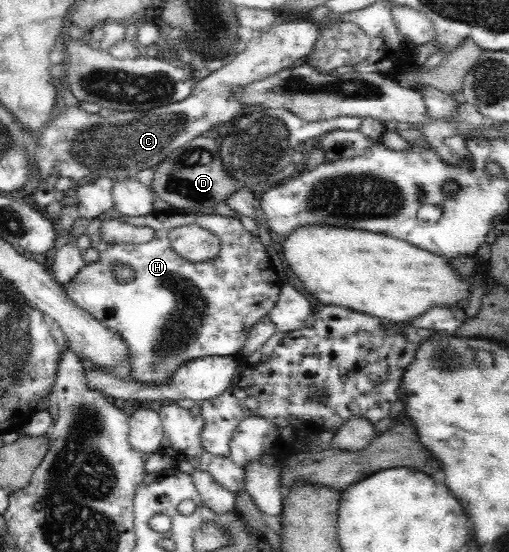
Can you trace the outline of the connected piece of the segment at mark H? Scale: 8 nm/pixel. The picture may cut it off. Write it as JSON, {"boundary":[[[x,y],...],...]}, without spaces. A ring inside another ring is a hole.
{"boundary":[[[111,208],[97,218],[91,219],[86,231],[90,240],[90,247],[98,250],[100,260],[84,265],[73,278],[64,286],[64,290],[81,308],[89,311],[93,317],[105,323],[116,334],[129,343],[129,359],[133,367],[132,380],[135,384],[149,383],[161,386],[171,376],[176,366],[183,362],[199,357],[239,357],[247,340],[250,338],[254,326],[268,316],[275,308],[280,294],[280,278],[263,241],[263,236],[253,236],[240,221],[229,216],[219,214],[193,215],[172,212],[154,212],[147,216],[123,217]],[[115,218],[127,222],[132,226],[147,226],[153,229],[154,236],[145,242],[137,244],[137,250],[123,256],[125,250],[113,252],[113,258],[121,258],[125,263],[106,264],[105,244],[99,239],[99,226]],[[182,227],[200,227],[215,235],[219,241],[219,252],[215,258],[205,262],[188,262],[177,254],[171,246],[169,234],[174,229]],[[119,264],[129,264],[135,270],[135,278],[125,284],[117,284],[112,280],[113,268]]]}

